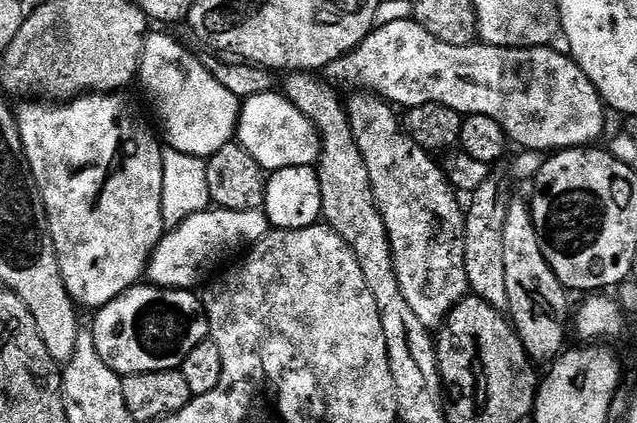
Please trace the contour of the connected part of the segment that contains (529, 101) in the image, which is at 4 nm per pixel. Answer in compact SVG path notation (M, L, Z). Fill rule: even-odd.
M414 17L397 19L391 23L379 22L359 47L330 63L328 75L331 75L329 78L339 88L373 89L395 104L403 103L403 108L406 109L422 107L425 103L446 103L452 109L461 111L463 116L496 117L506 124L509 134L517 142L519 139L523 143L523 148L543 153L590 145L601 137L602 130L606 127L606 111L608 112L604 96L598 84L584 73L577 59L565 50L553 51L555 48L550 45L491 47L489 43L481 41L466 42L470 41L451 41L436 35Z

